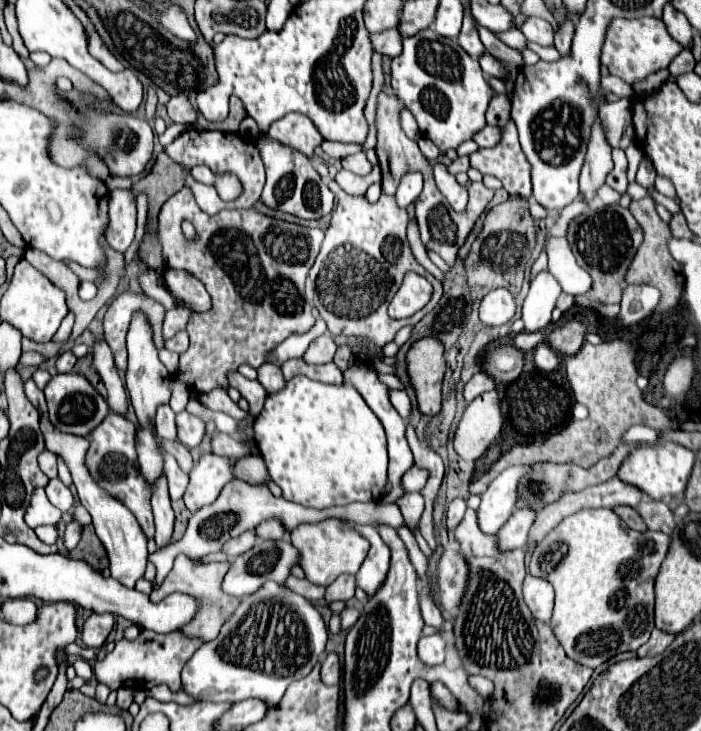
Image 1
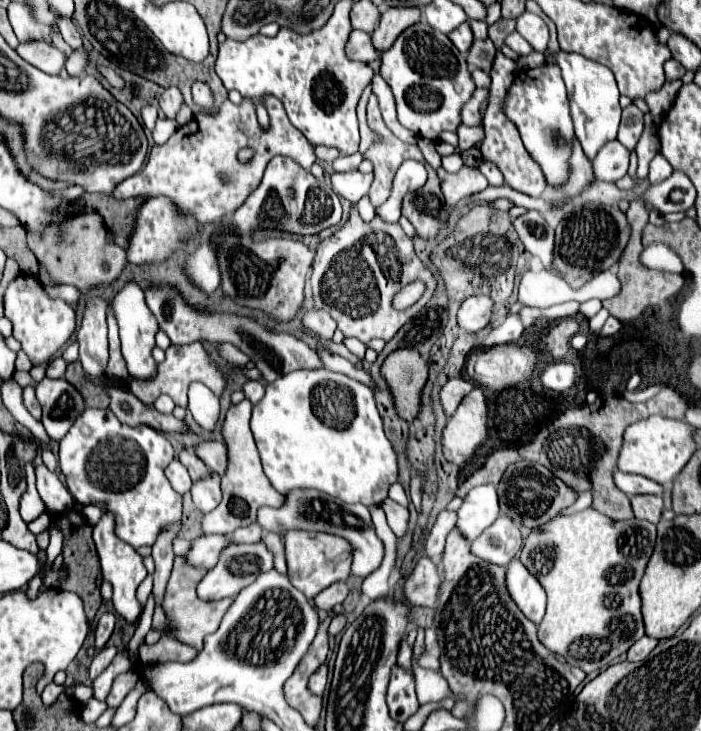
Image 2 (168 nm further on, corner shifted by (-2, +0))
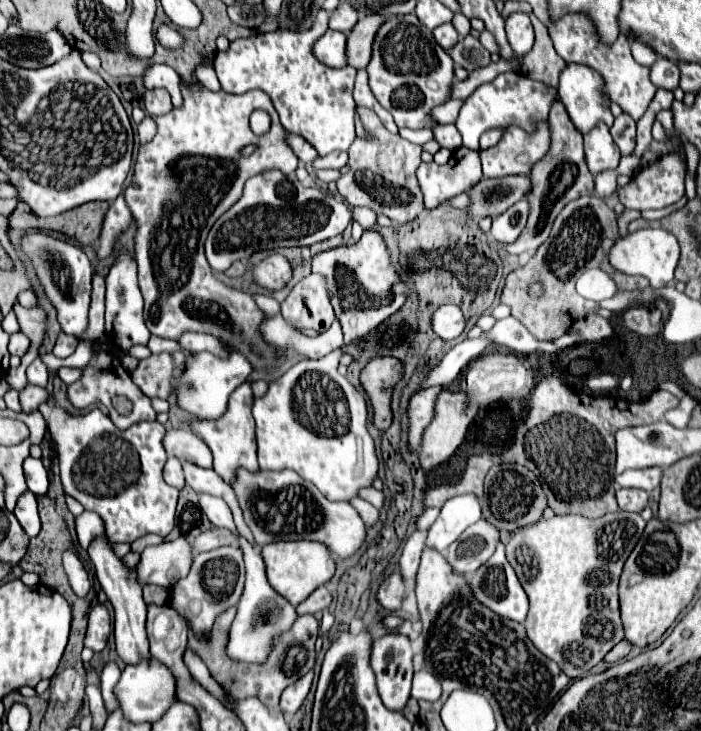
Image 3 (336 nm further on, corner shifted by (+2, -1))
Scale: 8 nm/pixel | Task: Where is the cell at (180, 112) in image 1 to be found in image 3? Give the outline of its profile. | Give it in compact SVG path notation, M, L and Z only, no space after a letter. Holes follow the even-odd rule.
M150 89L144 95L144 105L150 115L166 115L172 111L170 95L166 89Z

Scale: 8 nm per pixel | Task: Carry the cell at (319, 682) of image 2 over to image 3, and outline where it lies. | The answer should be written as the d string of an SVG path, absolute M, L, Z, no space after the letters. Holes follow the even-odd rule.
M314 671L306 673L306 675L304 675L302 679L298 679L294 685L286 687L286 691L282 693L282 699L280 699L280 707L282 707L282 711L284 711L286 715L294 715L294 713L302 707L306 695L310 693L312 679L314 679Z

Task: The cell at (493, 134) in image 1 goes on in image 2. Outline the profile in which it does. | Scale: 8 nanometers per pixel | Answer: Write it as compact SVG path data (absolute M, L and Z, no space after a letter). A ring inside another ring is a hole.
M462 124L462 126L458 126L456 134L458 134L458 150L460 152L464 152L472 146L478 146L484 138L484 130L478 126L464 126Z

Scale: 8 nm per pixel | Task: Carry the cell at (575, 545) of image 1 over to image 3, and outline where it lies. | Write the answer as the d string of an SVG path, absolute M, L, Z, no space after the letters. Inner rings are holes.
M626 511L608 513L608 517L602 519L556 515L520 529L508 545L508 559L530 599L530 613L524 623L528 639L548 659L554 659L572 679L584 677L584 673L598 665L606 653L624 639L618 581L626 557L636 547L644 527L646 521L638 513ZM606 523L606 551L600 555L598 539ZM522 547L530 549L534 567L520 563L514 551Z

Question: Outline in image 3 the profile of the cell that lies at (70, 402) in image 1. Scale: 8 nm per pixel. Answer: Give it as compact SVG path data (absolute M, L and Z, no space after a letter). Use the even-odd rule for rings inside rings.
M28 385L26 389L20 391L20 403L22 403L24 413L36 411L42 403L48 403L50 397L52 397L52 395L48 393L48 389L38 387L38 385Z

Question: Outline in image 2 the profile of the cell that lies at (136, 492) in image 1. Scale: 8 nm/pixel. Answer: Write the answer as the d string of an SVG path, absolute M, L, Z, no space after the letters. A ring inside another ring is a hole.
M86 408L78 416L78 420L74 420L74 426L58 442L58 446L60 446L58 452L60 470L66 476L66 486L70 494L80 504L92 504L98 506L100 510L114 514L114 532L120 540L128 542L134 548L152 546L162 528L180 522L182 496L176 490L172 490L168 478L164 476L164 468L168 466L170 460L174 460L174 448L162 432L150 426L136 426L136 428L126 426L110 410Z

